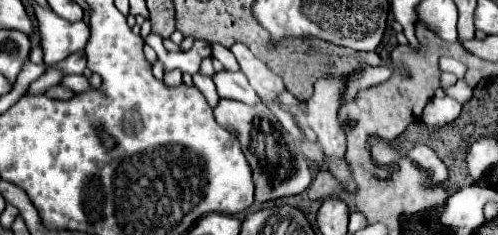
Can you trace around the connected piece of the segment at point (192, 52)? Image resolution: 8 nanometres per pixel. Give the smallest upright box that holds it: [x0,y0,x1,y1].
[145,33,209,75]

